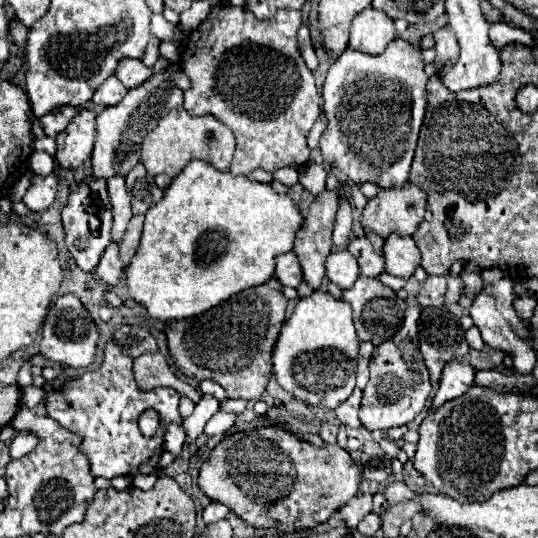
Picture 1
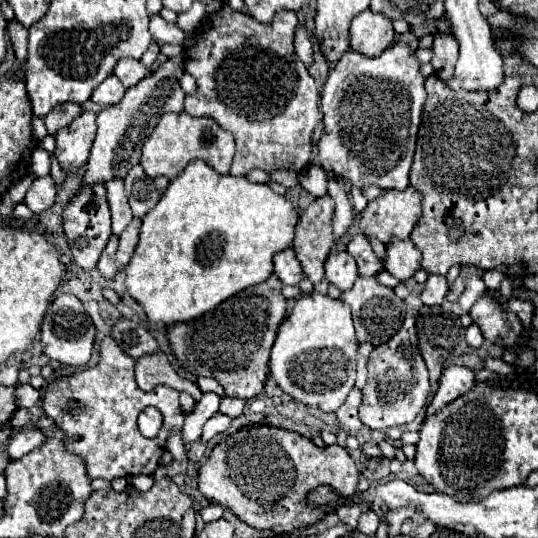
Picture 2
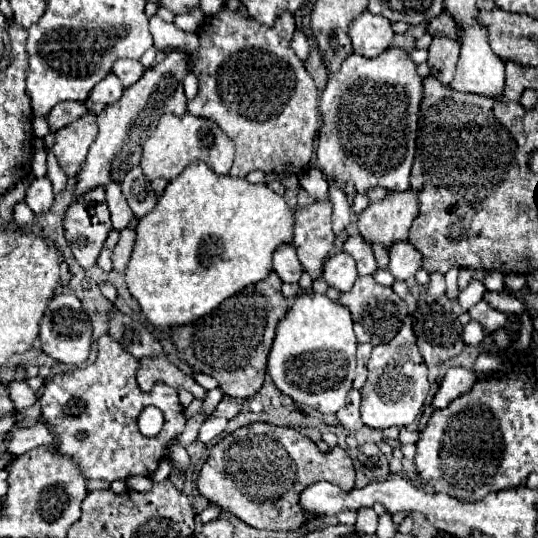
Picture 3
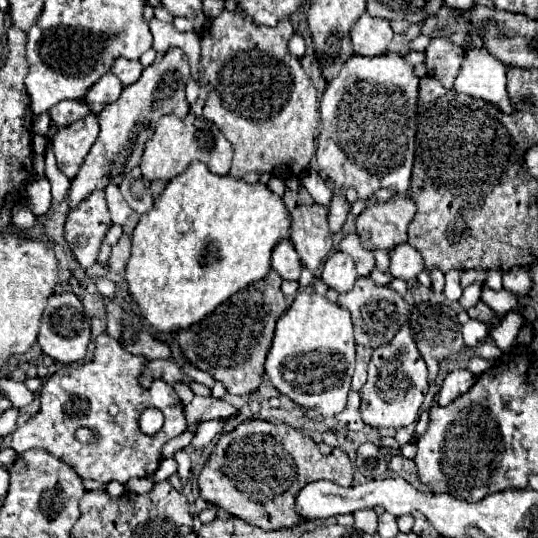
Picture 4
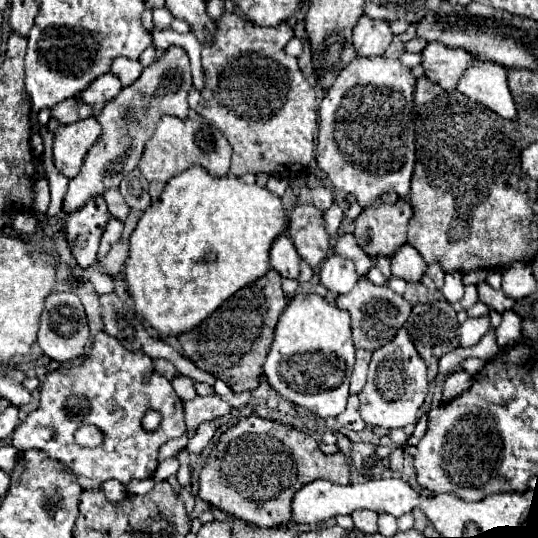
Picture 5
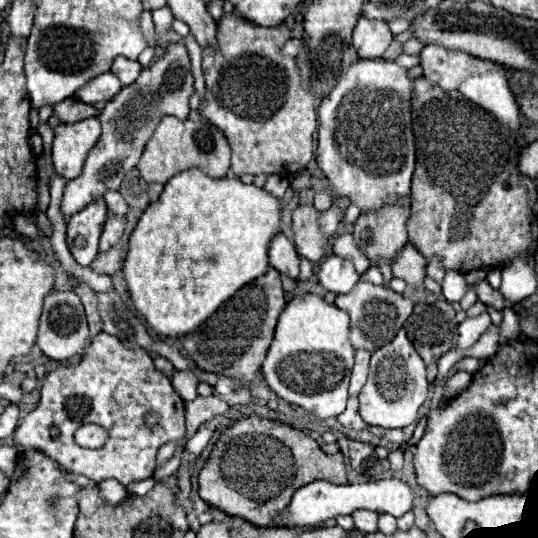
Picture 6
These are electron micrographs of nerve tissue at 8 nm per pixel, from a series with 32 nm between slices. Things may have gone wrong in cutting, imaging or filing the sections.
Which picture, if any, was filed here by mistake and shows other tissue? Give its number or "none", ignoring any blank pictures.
none

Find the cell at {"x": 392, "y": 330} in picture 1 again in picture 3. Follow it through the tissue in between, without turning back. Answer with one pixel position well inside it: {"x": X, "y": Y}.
{"x": 378, "y": 311}

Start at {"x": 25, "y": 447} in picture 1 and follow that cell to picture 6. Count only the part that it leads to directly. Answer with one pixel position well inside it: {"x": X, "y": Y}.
{"x": 115, "y": 386}

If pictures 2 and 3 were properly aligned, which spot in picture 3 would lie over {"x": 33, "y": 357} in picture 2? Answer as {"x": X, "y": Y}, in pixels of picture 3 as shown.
{"x": 33, "y": 357}

